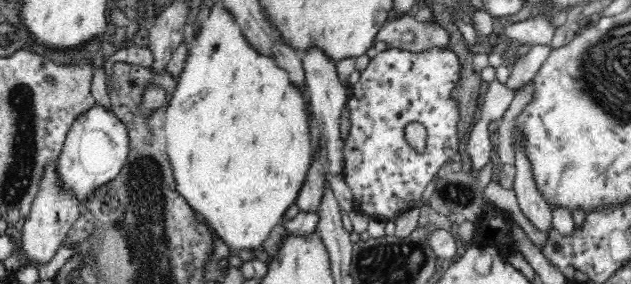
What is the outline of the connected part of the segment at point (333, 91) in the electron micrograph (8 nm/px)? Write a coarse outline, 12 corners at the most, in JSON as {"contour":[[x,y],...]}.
{"contour":[[317,47],[302,54],[307,97],[332,177],[343,178],[339,123],[350,89]]}

